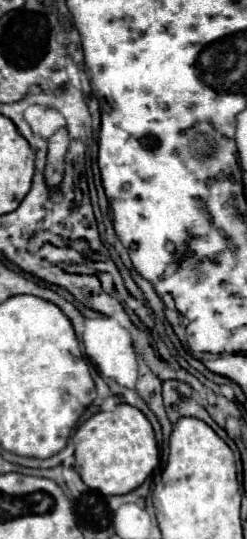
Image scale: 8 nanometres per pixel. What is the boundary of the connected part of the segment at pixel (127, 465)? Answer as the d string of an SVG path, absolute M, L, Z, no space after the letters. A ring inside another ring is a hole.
M118 404L112 412L88 418L72 436L76 446L76 470L84 484L104 496L128 494L138 488L158 466L158 444L148 418L130 404Z

